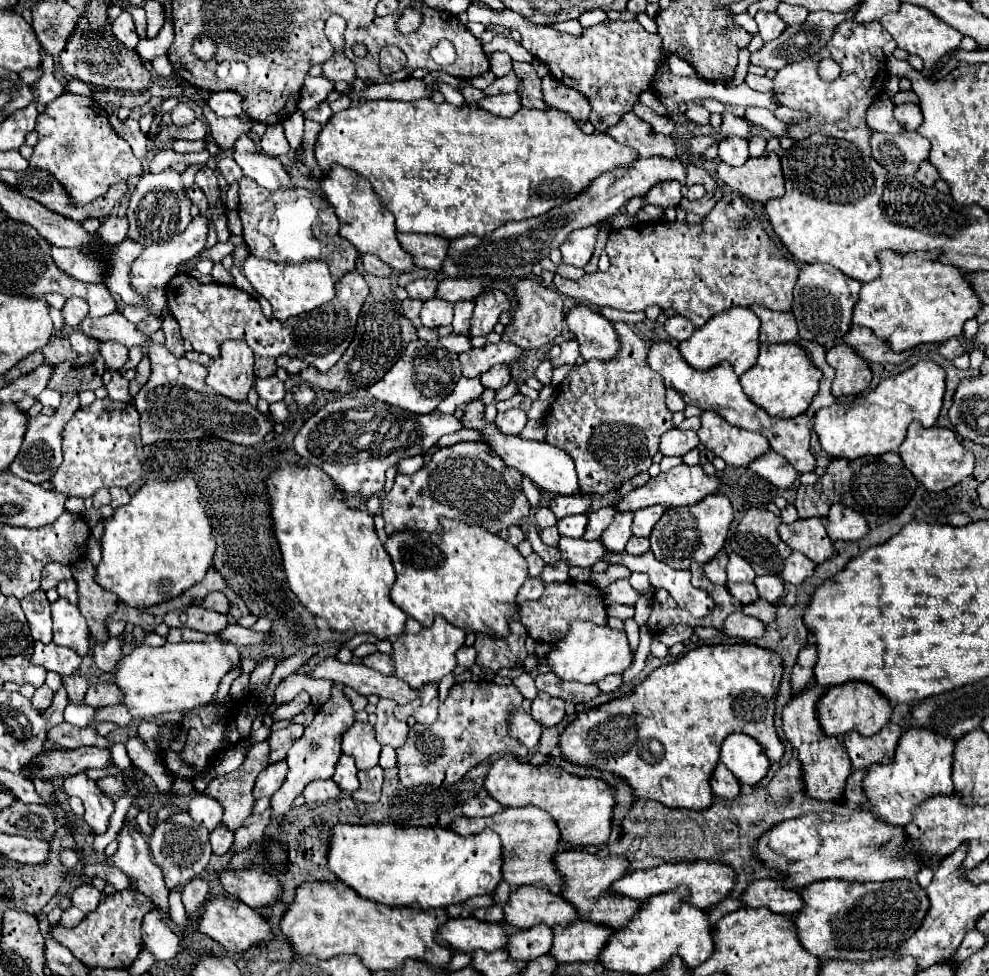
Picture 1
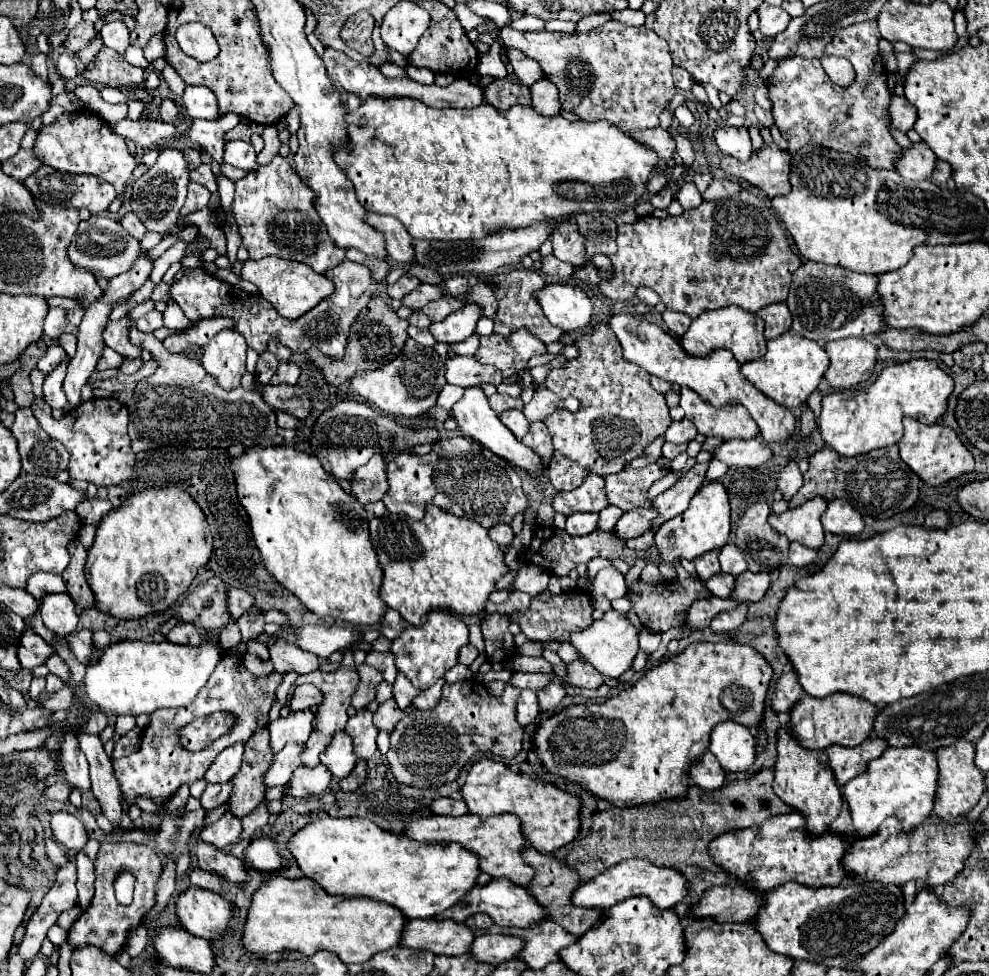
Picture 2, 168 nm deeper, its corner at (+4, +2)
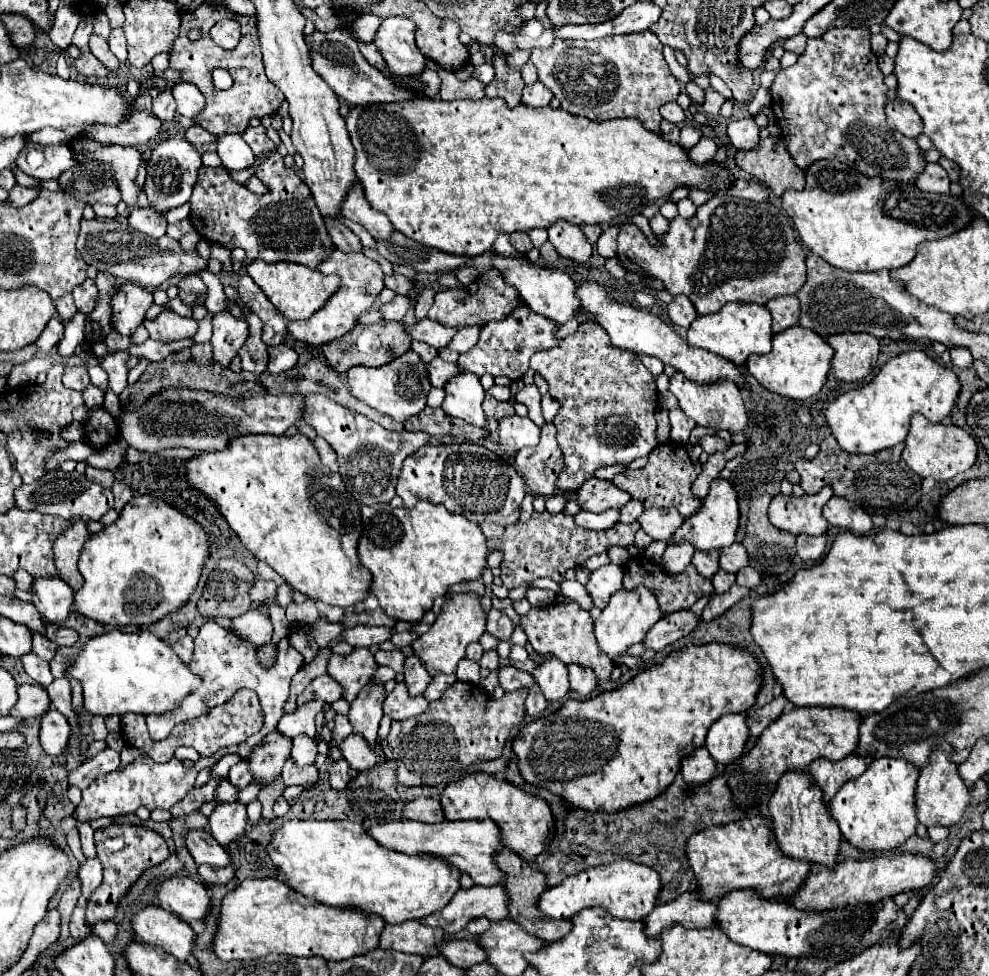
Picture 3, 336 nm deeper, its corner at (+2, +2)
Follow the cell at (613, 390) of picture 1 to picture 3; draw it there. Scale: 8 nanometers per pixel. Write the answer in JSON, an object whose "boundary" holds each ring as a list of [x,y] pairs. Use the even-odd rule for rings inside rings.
{"boundary":[[[580,324],[578,330],[564,338],[556,348],[534,354],[530,358],[530,368],[548,382],[548,394],[556,402],[560,402],[560,410],[552,420],[558,430],[556,438],[566,460],[562,474],[558,474],[558,490],[578,490],[584,480],[588,480],[600,466],[630,464],[636,458],[648,456],[658,446],[654,420],[658,390],[654,376],[646,370],[646,366],[642,366],[640,358],[634,352],[612,348],[606,332],[598,324]]]}

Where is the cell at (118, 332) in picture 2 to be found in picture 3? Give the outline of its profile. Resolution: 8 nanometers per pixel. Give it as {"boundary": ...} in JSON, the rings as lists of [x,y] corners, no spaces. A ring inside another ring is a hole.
{"boundary":[[[122,282],[112,298],[112,324],[122,336],[132,336],[152,304],[152,294],[132,282]]]}

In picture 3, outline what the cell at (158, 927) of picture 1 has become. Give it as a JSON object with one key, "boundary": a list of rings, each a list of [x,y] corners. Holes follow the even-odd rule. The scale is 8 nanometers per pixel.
{"boundary":[[[226,754],[226,756],[222,756],[218,762],[216,762],[216,766],[214,766],[214,776],[224,776],[224,774],[220,774],[218,770],[222,770],[222,768],[228,768],[230,770],[230,766],[234,766],[234,764],[238,764],[242,758],[238,756],[238,754]]]}

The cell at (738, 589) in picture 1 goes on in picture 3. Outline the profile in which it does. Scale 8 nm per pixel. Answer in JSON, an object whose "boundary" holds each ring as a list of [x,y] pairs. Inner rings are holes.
{"boundary":[[[718,570],[714,576],[712,576],[712,584],[714,584],[714,592],[726,592],[728,586],[732,586],[736,580],[736,574],[728,574],[724,570]]]}

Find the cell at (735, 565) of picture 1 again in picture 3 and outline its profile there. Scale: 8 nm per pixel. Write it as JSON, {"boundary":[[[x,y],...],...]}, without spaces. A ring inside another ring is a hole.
{"boundary":[[[732,544],[726,550],[720,550],[720,568],[726,572],[738,572],[748,566],[748,554],[742,544]]]}

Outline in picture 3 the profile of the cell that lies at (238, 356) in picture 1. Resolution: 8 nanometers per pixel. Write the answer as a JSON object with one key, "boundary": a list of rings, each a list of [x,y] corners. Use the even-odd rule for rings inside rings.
{"boundary":[[[224,310],[214,314],[212,326],[214,334],[210,342],[214,348],[214,360],[222,366],[228,366],[248,338],[248,322],[246,318],[236,318],[228,310]]]}

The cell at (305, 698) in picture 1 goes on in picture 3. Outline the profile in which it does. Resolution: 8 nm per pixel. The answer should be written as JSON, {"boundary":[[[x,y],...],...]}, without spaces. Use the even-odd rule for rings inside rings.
{"boundary":[[[324,674],[324,676],[314,678],[306,686],[306,690],[302,694],[298,694],[298,704],[310,702],[310,700],[322,700],[326,704],[332,704],[340,698],[342,698],[342,686],[338,686],[338,682],[334,682],[334,678]]]}

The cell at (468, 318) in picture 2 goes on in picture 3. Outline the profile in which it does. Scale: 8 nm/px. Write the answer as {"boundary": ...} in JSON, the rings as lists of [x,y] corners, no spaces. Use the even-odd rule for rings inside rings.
{"boundary":[[[424,318],[424,320],[418,320],[414,326],[406,326],[404,328],[406,334],[412,338],[412,340],[420,340],[420,342],[426,342],[430,346],[434,346],[436,350],[444,348],[452,336],[454,336],[454,328],[446,328],[446,326],[440,326],[438,322],[430,320],[430,318]]]}

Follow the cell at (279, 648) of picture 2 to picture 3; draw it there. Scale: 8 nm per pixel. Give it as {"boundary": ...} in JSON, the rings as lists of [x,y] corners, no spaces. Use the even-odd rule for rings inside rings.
{"boundary":[[[248,610],[246,614],[230,620],[232,632],[248,642],[254,642],[258,646],[272,642],[272,624],[270,618],[258,610]]]}

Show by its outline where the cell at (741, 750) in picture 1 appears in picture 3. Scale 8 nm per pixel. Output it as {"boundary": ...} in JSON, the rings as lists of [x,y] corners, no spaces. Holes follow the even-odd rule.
{"boundary":[[[728,714],[710,726],[706,736],[706,748],[716,762],[730,764],[732,760],[742,756],[746,736],[748,736],[746,716]]]}

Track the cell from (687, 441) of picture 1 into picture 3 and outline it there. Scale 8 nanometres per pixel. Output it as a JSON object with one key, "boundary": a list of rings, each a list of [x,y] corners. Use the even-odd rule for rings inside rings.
{"boundary":[[[680,408],[668,410],[668,416],[670,416],[670,424],[672,424],[672,440],[678,444],[688,444],[688,436],[690,436],[692,428],[696,426],[696,422],[692,418],[686,418],[686,414],[682,414]]]}

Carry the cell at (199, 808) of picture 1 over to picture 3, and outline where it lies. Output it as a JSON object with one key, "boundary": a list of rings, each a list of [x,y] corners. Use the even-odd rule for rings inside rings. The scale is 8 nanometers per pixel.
{"boundary":[[[238,762],[236,766],[232,766],[228,776],[230,776],[230,782],[238,788],[246,788],[254,780],[254,776],[250,774],[250,768],[246,766],[246,762]]]}

